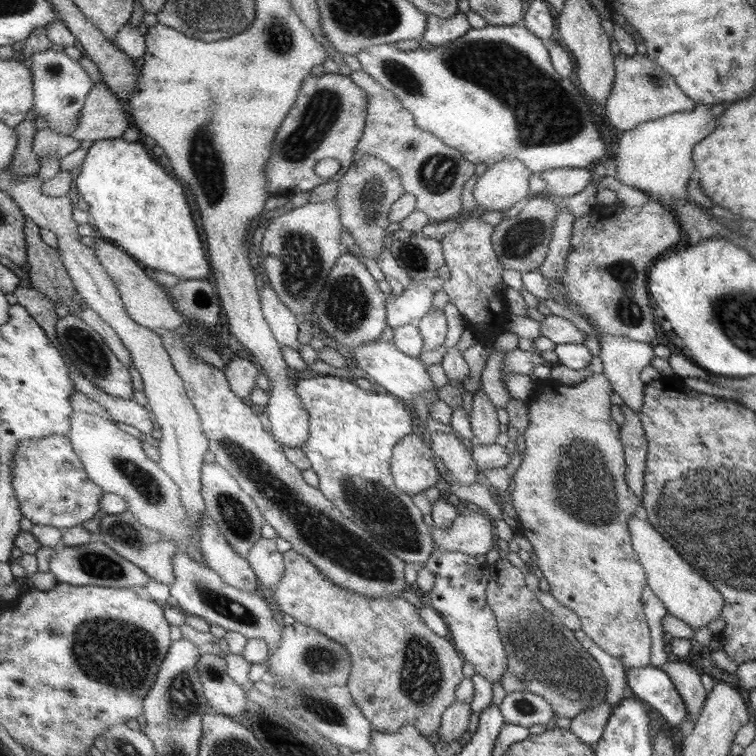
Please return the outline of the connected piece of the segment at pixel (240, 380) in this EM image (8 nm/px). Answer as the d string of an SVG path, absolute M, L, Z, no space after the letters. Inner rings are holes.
M245 351L238 353L224 368L229 385L233 393L248 401L252 392L257 388L259 371L251 357L244 355Z

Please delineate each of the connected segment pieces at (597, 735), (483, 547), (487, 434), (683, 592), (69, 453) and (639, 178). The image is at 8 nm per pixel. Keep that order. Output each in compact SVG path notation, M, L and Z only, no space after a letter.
M608 702L600 704L598 708L590 708L572 719L570 731L576 733L585 744L596 745L604 733L610 712L611 706Z
M480 512L458 515L449 530L433 527L433 541L442 551L463 552L470 556L484 556L496 546L492 520Z
M482 386L473 394L474 404L469 414L472 434L477 444L492 444L496 442L500 434L500 422L496 414L496 408L483 392Z
M633 516L629 520L629 532L632 534L633 547L649 574L650 589L662 601L667 613L686 621L694 630L706 627L722 616L722 610L725 610L722 593L678 554L673 545L650 524L648 517Z
M69 435L22 441L14 458L13 474L21 512L34 525L50 525L63 531L90 520L100 510L98 504L104 492L85 472L85 465L72 449Z
M696 103L694 110L690 112L674 113L666 115L658 120L650 120L638 124L638 127L622 134L615 151L616 176L615 179L628 186L636 186L638 190L649 194L651 197L670 200L672 198L690 199L689 180L696 172L692 162L694 146L704 140L708 134L716 130L716 120L710 116L710 105Z

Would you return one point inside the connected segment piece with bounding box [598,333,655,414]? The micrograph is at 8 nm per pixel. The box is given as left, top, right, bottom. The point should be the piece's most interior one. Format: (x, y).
(623, 359)

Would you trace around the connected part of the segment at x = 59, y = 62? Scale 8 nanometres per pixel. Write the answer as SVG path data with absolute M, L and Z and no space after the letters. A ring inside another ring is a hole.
M53 49L34 54L28 67L32 70L33 86L36 89L32 115L44 117L50 124L50 130L62 136L70 135L70 130L78 126L78 116L85 106L84 100L88 98L90 90L93 90L88 74L80 68L80 62L70 60L64 51L54 52Z

